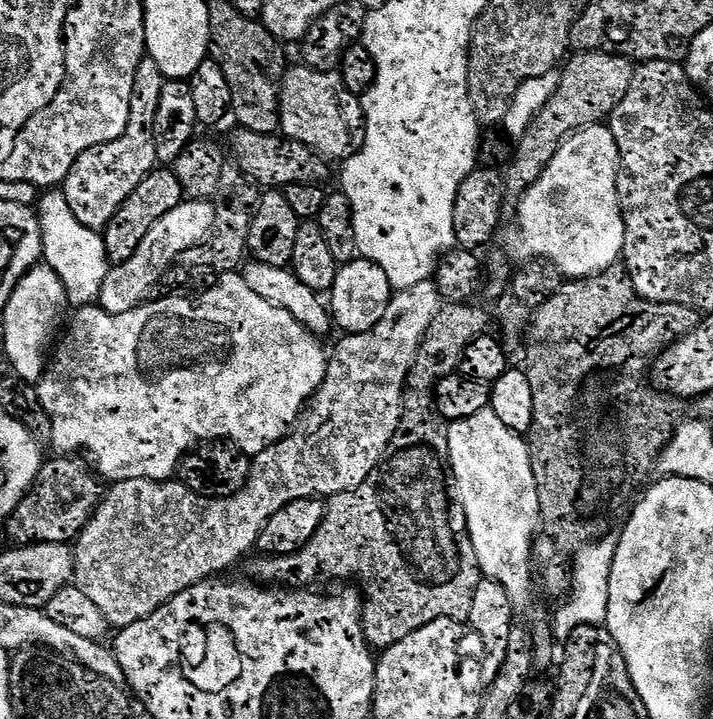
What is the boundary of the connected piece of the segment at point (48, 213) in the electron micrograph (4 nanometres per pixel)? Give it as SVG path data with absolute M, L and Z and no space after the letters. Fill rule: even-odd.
M57 190L46 195L40 202L38 214L44 262L59 276L65 291L78 290L94 278L95 283L103 283L110 267L106 246L93 227L83 225L73 216L64 192Z

